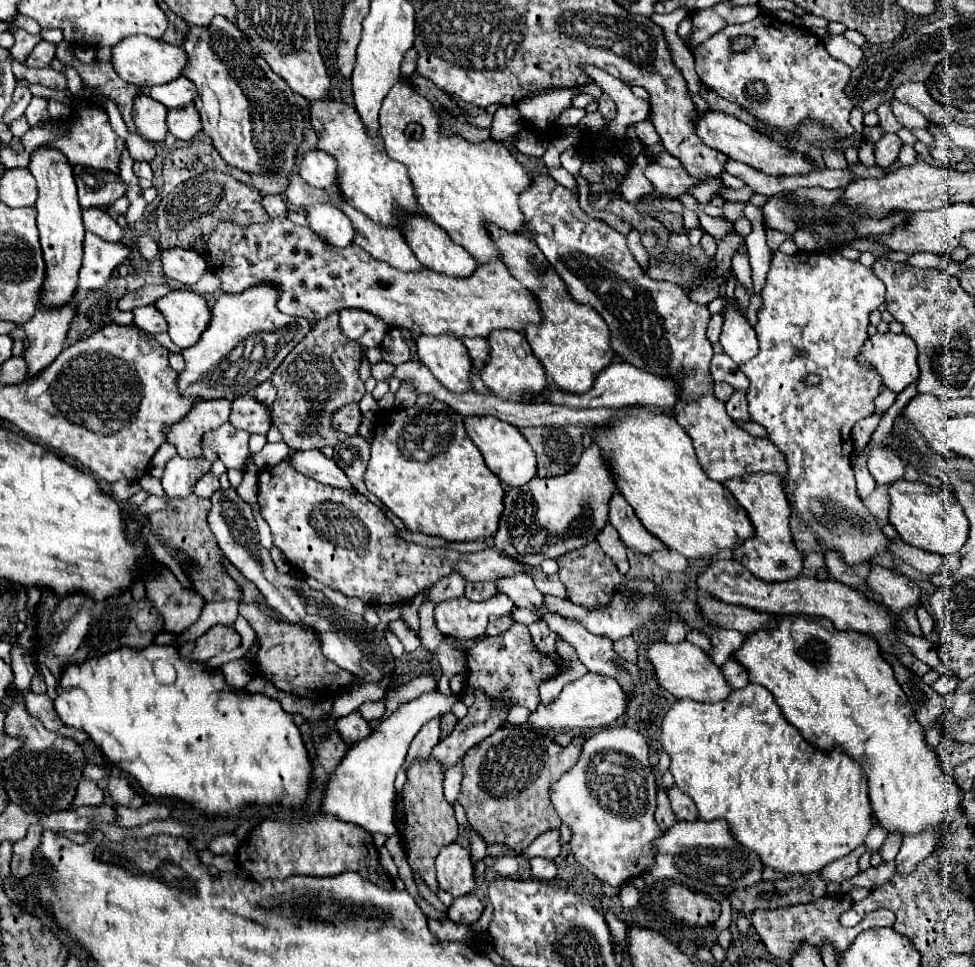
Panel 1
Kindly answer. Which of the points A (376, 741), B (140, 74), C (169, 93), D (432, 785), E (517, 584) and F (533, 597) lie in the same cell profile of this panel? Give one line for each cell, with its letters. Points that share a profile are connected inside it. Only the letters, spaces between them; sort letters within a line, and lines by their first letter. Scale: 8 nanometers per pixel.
A
B
C
D
E F

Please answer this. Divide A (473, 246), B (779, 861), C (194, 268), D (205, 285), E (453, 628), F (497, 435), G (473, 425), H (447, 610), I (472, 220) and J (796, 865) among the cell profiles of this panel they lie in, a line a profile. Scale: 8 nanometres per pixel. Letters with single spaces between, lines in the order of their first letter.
A I
B J
C
D
E H
F G

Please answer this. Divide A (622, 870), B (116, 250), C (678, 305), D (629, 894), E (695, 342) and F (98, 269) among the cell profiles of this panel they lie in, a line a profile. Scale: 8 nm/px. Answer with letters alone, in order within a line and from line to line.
A
B F
C E
D

